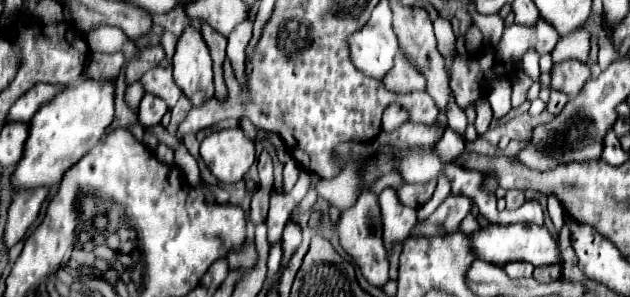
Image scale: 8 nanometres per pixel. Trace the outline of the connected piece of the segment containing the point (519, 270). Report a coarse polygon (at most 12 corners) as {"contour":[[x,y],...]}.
{"contour":[[524,261],[504,267],[510,279],[530,277],[534,267]]}

